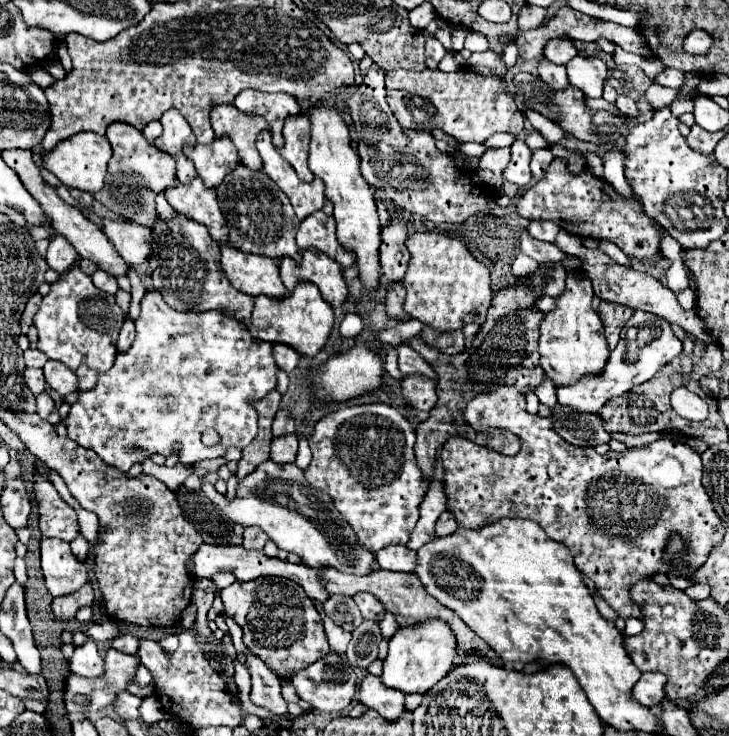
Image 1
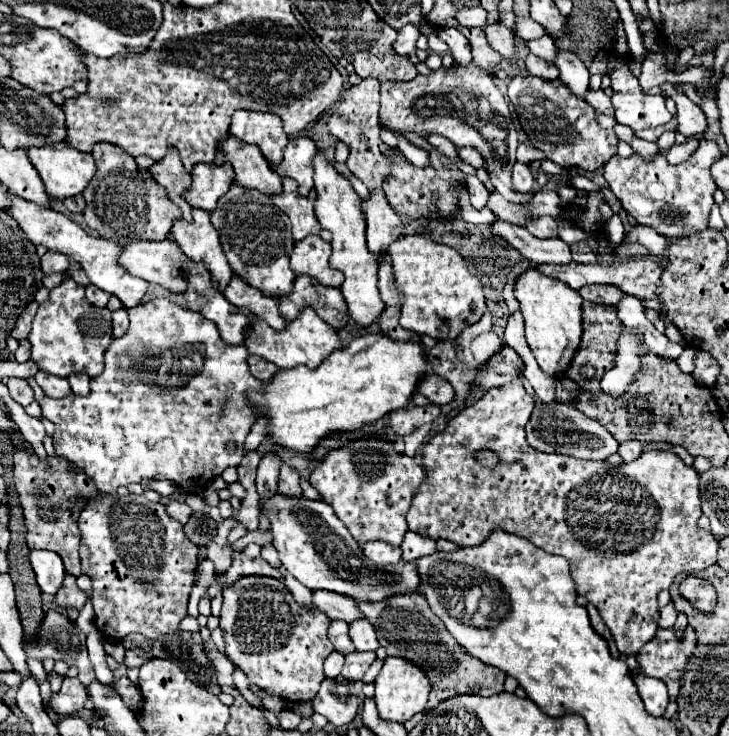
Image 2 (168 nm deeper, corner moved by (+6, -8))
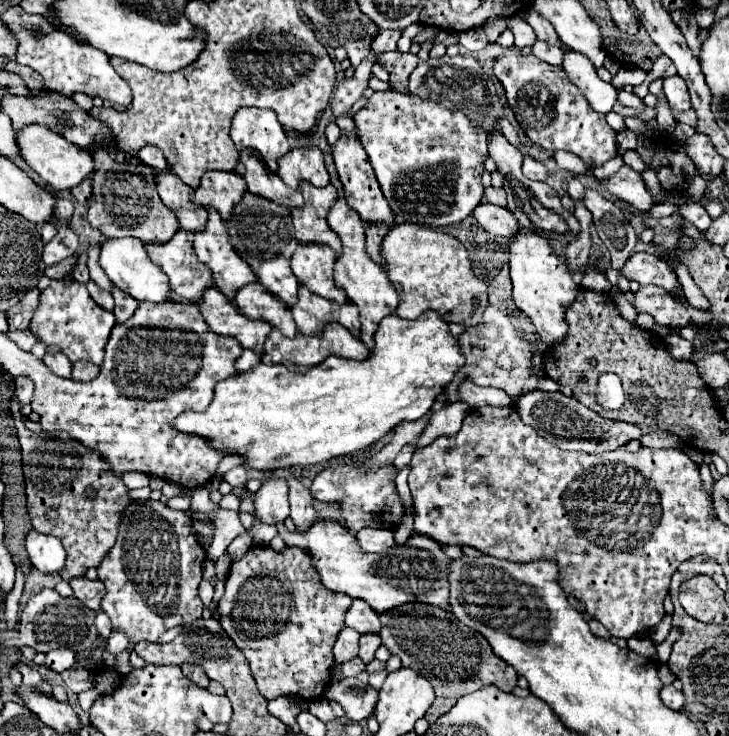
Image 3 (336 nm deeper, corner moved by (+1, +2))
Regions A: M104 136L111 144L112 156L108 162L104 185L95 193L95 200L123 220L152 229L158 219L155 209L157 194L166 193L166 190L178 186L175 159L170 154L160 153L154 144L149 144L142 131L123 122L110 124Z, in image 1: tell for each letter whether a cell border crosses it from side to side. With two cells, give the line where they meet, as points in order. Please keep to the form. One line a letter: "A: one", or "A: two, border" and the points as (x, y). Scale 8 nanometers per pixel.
A: one

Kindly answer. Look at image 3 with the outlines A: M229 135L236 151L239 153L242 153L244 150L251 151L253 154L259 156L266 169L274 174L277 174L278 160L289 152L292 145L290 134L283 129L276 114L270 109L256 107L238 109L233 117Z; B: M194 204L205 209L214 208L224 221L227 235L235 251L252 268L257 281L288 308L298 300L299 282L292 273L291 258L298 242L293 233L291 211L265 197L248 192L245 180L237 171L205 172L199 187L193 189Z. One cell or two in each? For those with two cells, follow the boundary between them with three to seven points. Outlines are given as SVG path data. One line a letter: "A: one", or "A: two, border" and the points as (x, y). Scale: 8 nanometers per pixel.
A: one
B: two, border (247, 192), (233, 208), (229, 219), (225, 223)

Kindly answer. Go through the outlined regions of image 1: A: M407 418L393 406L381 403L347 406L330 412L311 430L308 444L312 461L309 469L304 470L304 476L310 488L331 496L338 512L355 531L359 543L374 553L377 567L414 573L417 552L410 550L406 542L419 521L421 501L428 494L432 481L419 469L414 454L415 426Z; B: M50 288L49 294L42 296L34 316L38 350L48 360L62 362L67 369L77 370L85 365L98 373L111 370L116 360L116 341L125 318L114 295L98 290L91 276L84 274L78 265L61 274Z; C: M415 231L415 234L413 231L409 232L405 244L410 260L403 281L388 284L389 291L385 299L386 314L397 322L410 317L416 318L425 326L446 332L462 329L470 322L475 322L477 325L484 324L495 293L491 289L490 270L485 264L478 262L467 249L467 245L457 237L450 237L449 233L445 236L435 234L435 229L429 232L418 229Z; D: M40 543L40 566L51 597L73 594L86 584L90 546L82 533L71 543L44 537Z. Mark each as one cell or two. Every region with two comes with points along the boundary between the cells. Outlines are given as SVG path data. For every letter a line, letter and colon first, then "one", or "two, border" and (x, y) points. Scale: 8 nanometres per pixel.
A: two, border (405, 545), (387, 544), (374, 553)
B: one
C: two, border (402, 282), (405, 289), (403, 309), (410, 316)
D: two, border (70, 543), (70, 550), (80, 561), (85, 562)

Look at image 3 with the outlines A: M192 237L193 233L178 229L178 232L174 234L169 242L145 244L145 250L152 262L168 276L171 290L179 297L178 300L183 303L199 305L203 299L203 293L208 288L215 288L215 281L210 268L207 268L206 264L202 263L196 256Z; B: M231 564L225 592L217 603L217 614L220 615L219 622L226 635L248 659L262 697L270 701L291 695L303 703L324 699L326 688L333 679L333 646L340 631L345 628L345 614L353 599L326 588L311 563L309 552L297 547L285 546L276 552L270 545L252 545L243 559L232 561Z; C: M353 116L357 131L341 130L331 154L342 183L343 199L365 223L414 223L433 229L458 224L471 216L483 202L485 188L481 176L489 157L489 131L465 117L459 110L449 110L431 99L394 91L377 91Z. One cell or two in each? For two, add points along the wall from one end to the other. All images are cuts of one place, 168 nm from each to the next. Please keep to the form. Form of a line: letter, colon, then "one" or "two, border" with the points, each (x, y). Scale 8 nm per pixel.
A: one
B: one
C: two, border (357, 131), (361, 146), (369, 159), (395, 223)

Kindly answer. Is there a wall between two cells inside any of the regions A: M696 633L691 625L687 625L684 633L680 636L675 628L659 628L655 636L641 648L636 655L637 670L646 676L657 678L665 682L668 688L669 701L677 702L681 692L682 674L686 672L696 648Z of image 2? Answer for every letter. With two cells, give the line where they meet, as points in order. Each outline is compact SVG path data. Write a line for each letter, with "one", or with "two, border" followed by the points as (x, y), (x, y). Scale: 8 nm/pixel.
A: one

